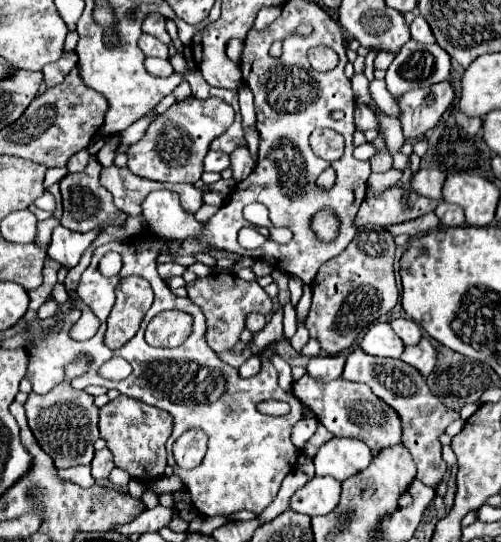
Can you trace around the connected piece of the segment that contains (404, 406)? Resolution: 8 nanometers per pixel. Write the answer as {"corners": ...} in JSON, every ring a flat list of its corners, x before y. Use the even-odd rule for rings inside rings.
{"corners":[[355,349,353,353,347,355,345,369,343,369,343,379,347,381,357,381,357,383,367,383,371,391,391,409,401,419,403,427,403,445,409,449,413,455,413,461,417,465,417,479,423,481,425,485,437,489,437,485,443,481,447,465,441,459,441,443,439,435,445,433,447,425,459,419,459,411,453,411,445,407,427,387,425,377,417,371,411,369,411,365,403,363,401,359,383,359,383,357,371,357,363,349]]}

